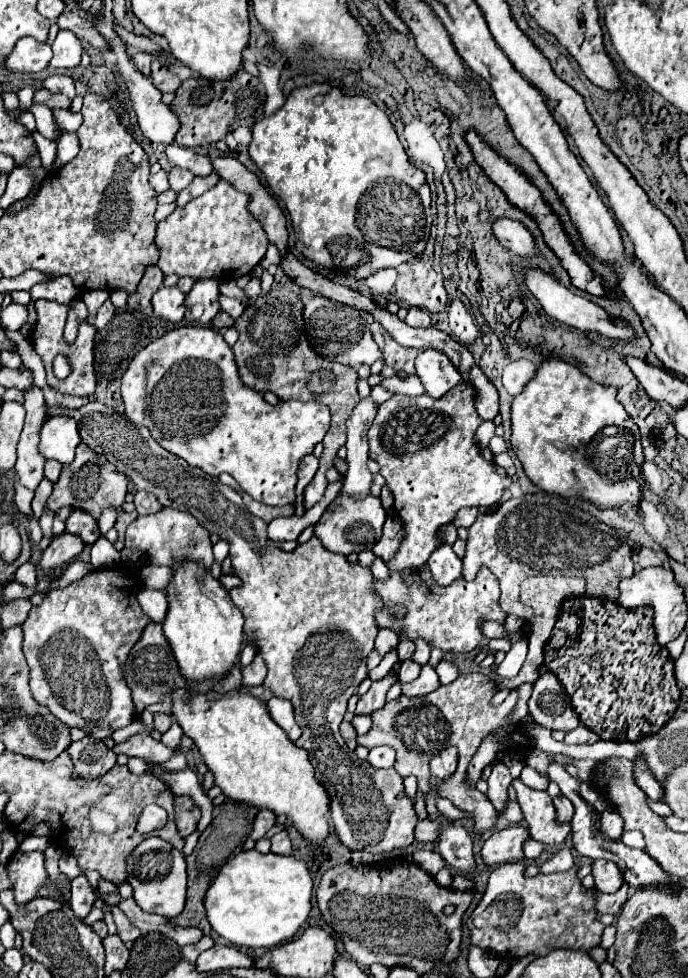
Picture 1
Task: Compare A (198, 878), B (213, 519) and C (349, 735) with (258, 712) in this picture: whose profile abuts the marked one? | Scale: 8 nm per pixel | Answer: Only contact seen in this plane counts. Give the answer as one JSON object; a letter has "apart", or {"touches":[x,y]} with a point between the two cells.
{"A":{"touches":[243,803]},"B":{"touches":[317,780]},"C":"apart"}

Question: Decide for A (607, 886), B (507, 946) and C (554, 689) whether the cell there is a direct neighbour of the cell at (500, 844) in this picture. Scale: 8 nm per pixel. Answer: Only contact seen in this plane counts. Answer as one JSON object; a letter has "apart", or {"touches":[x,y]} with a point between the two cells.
{"A":"apart","B":{"touches":[510,861]},"C":"apart"}

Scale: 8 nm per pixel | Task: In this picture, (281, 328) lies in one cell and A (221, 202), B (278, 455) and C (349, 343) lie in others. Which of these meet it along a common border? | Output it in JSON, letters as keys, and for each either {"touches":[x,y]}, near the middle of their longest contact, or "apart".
{"A":"apart","B":{"touches":[316,402]},"C":{"touches":[313,350]}}

